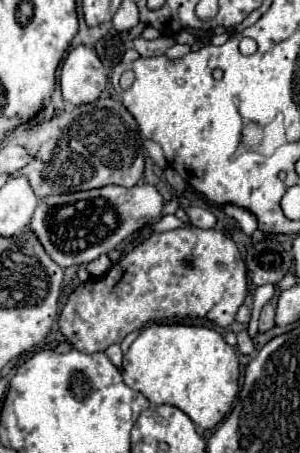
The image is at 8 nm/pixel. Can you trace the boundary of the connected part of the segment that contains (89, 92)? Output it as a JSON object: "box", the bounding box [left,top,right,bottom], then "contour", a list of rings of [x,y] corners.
{"box":[61,45,107,105],"contour":[[[77,45],[69,51],[61,67],[63,99],[73,105],[93,103],[107,85],[103,63],[95,49]]]}

